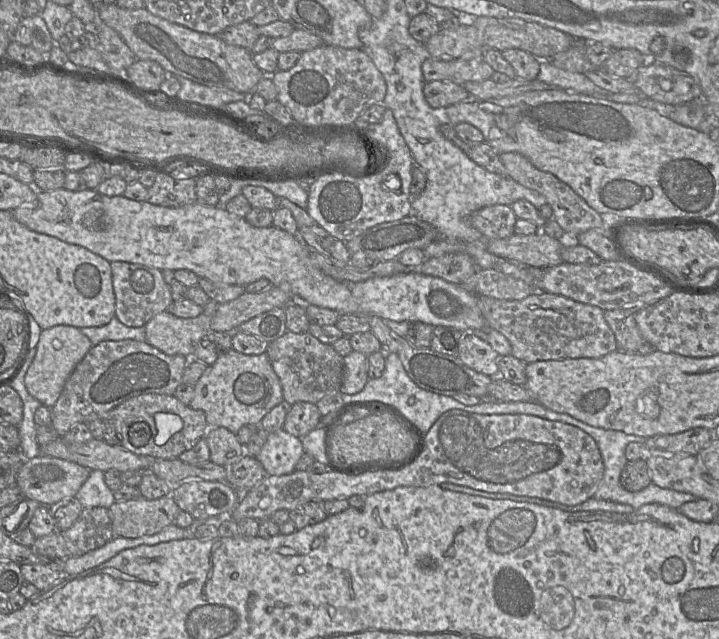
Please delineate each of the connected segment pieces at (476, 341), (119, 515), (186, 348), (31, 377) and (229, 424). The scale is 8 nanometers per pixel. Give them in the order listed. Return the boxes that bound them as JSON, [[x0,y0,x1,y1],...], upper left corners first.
[[458,333,499,377],[108,496,181,538],[145,300,218,358],[24,325,92,408],[189,349,283,435]]

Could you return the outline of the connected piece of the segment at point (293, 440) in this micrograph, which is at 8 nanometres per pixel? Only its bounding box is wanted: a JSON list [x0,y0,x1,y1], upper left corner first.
[256,429,303,476]

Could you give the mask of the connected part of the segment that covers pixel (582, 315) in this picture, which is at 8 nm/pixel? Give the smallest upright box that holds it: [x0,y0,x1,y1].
[478,291,617,364]

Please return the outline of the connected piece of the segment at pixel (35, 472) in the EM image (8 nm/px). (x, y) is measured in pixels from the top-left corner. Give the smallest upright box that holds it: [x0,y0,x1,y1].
[15,455,90,506]

